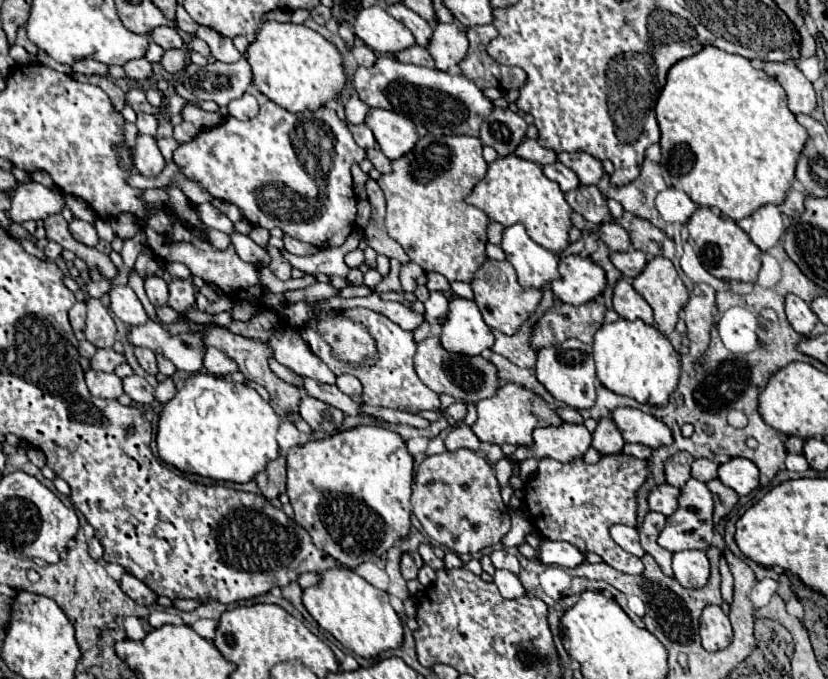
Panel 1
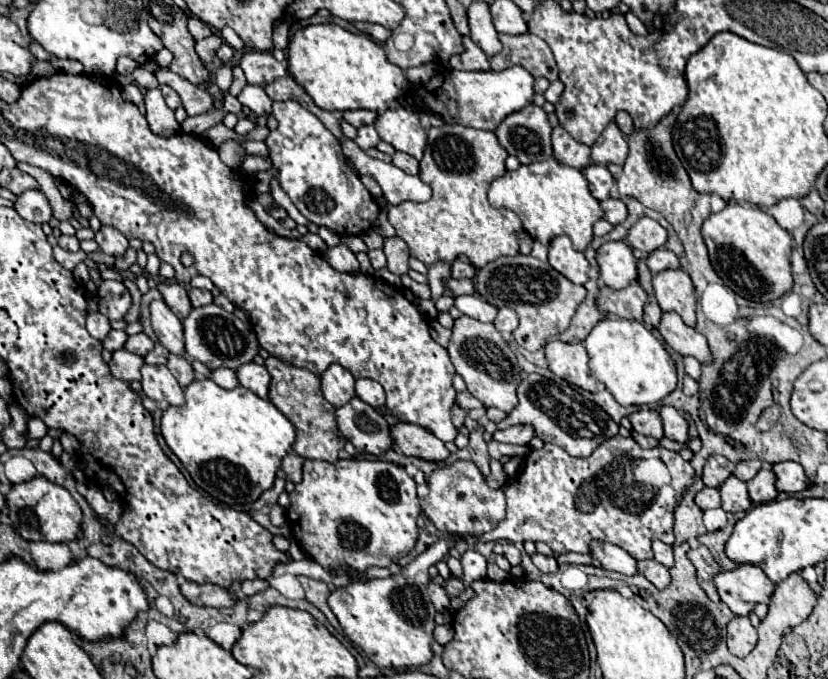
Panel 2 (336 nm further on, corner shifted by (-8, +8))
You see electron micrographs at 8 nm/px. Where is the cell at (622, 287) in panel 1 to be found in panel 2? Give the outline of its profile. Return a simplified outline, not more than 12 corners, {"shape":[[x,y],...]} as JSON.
{"shape":[[663,312],[657,330],[683,356],[709,362],[703,334],[679,314]]}

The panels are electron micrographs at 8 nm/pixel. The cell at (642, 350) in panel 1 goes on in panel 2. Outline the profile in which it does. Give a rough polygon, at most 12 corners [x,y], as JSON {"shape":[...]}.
{"shape":[[605,318],[589,368],[621,406],[677,386],[673,358],[639,320]]}

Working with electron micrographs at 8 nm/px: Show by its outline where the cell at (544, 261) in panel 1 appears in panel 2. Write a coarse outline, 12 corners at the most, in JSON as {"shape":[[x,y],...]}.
{"shape":[[567,236],[547,244],[549,264],[573,284],[585,284],[589,262]]}

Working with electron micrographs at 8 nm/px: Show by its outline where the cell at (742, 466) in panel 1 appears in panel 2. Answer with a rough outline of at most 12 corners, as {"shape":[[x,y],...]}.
{"shape":[[797,462],[773,464],[779,492],[799,492],[809,486]]}

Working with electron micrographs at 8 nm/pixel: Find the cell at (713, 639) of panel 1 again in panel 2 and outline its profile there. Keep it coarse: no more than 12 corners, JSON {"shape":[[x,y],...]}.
{"shape":[[747,616],[727,624],[727,646],[735,656],[747,656],[757,632]]}

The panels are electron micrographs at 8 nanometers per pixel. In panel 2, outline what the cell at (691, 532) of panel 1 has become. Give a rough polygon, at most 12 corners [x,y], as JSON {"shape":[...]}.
{"shape":[[729,476],[719,486],[721,508],[743,512],[747,504],[745,482]]}

